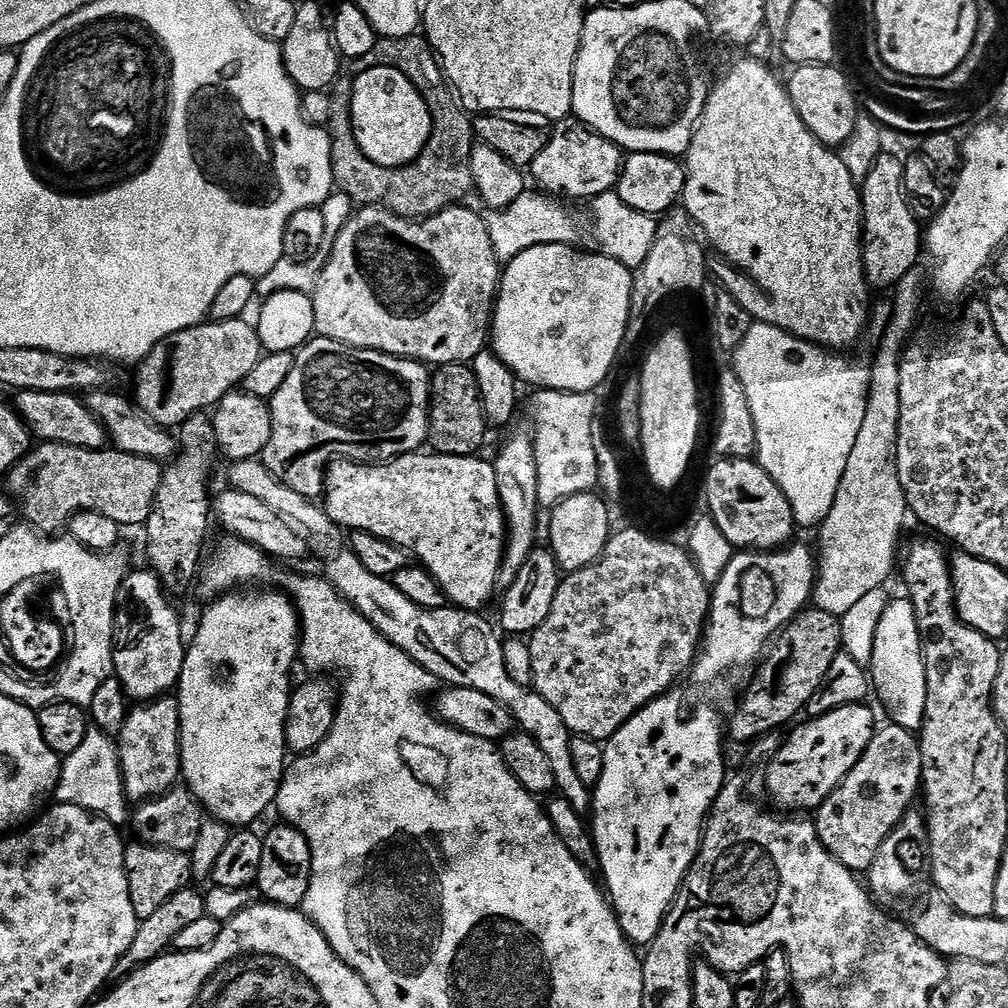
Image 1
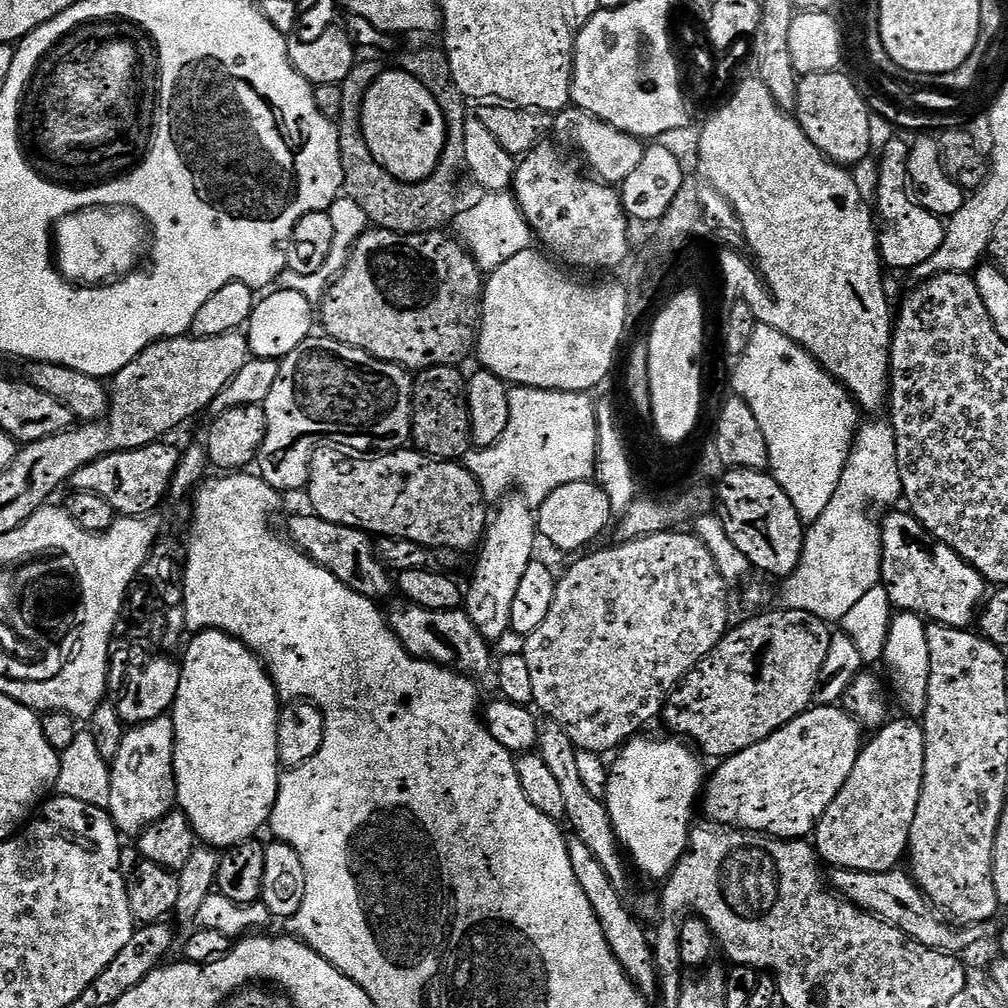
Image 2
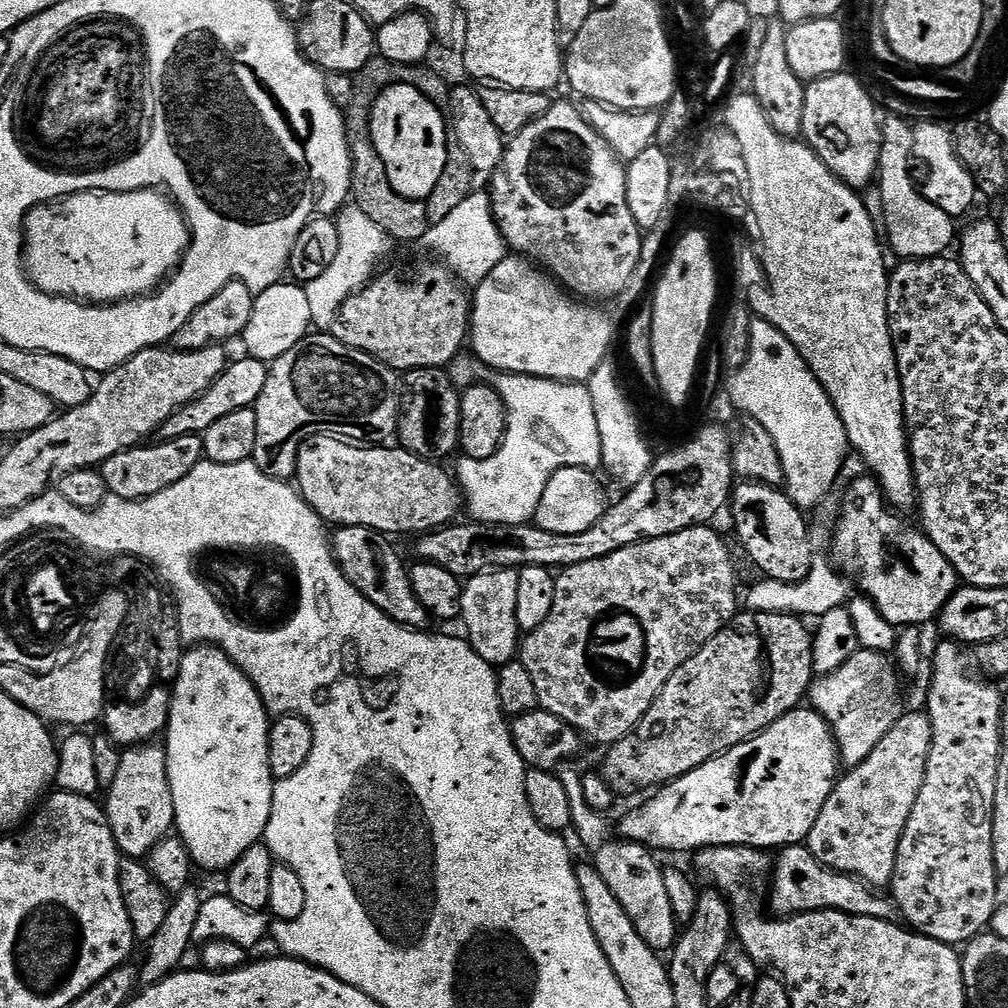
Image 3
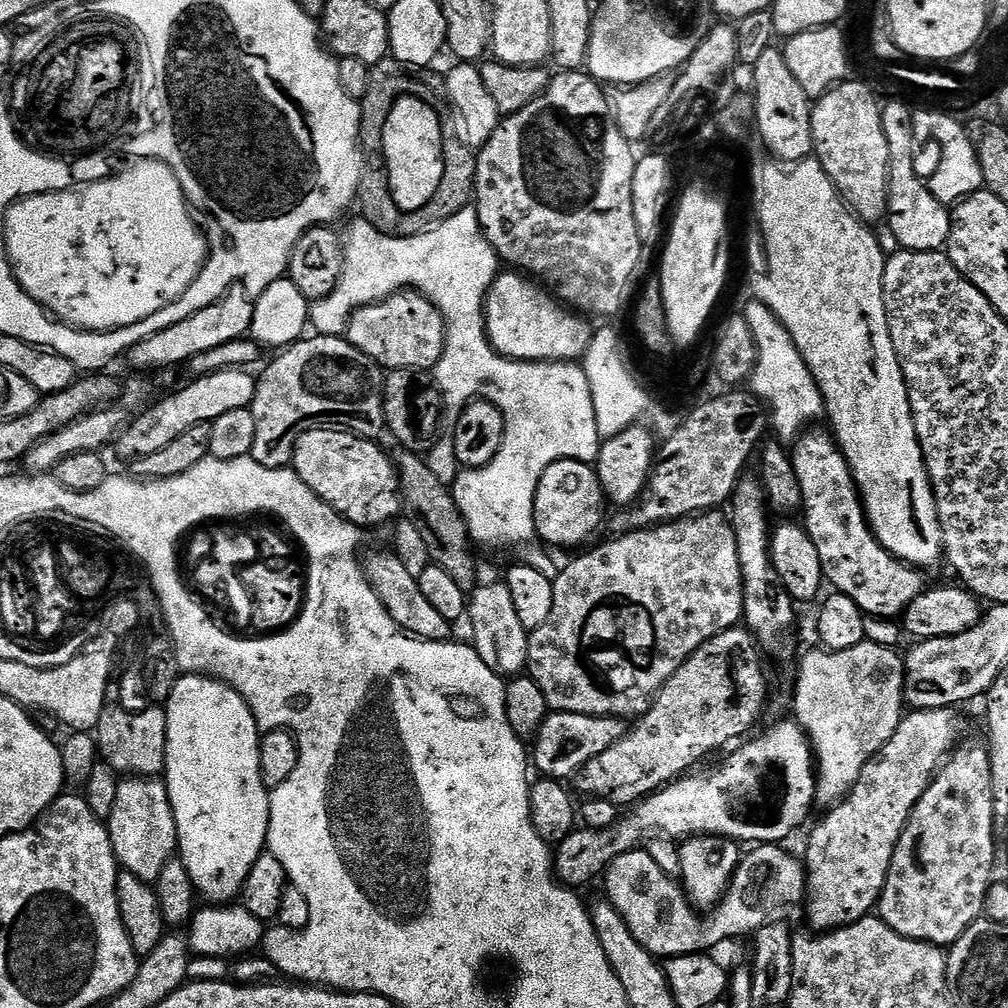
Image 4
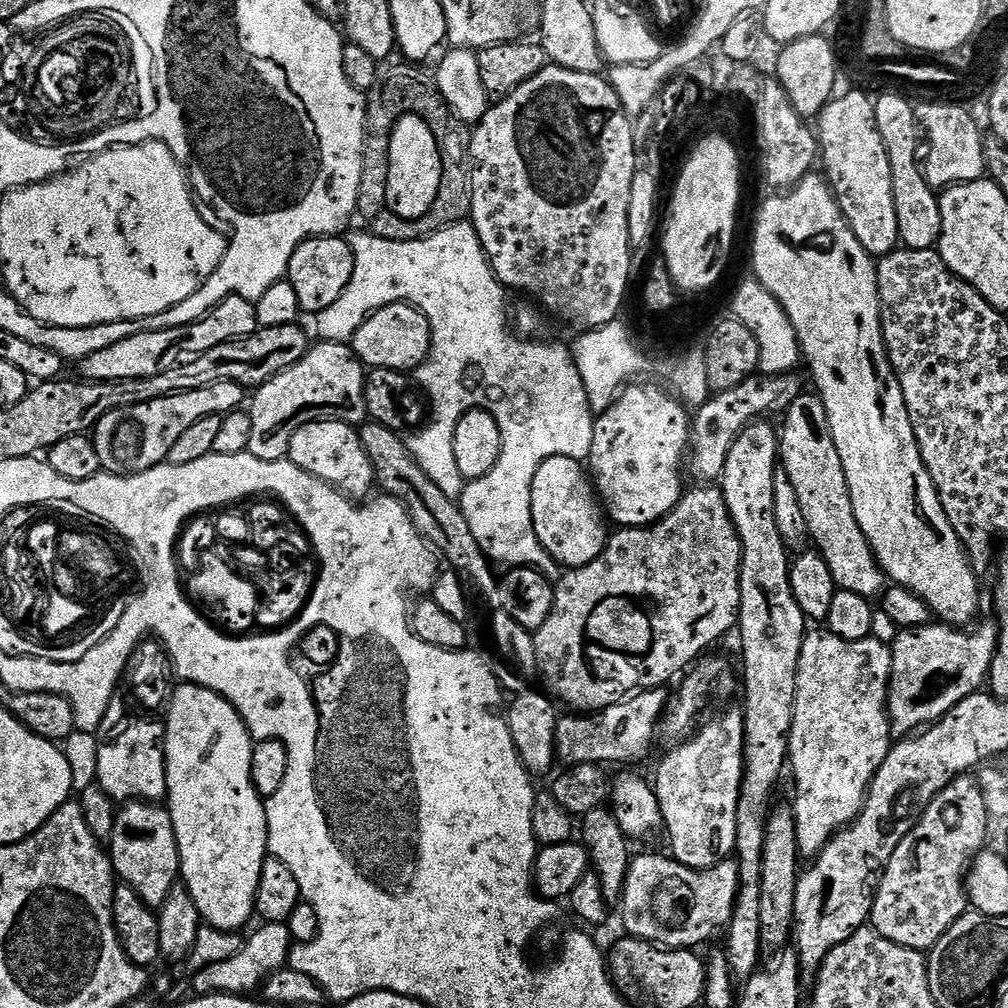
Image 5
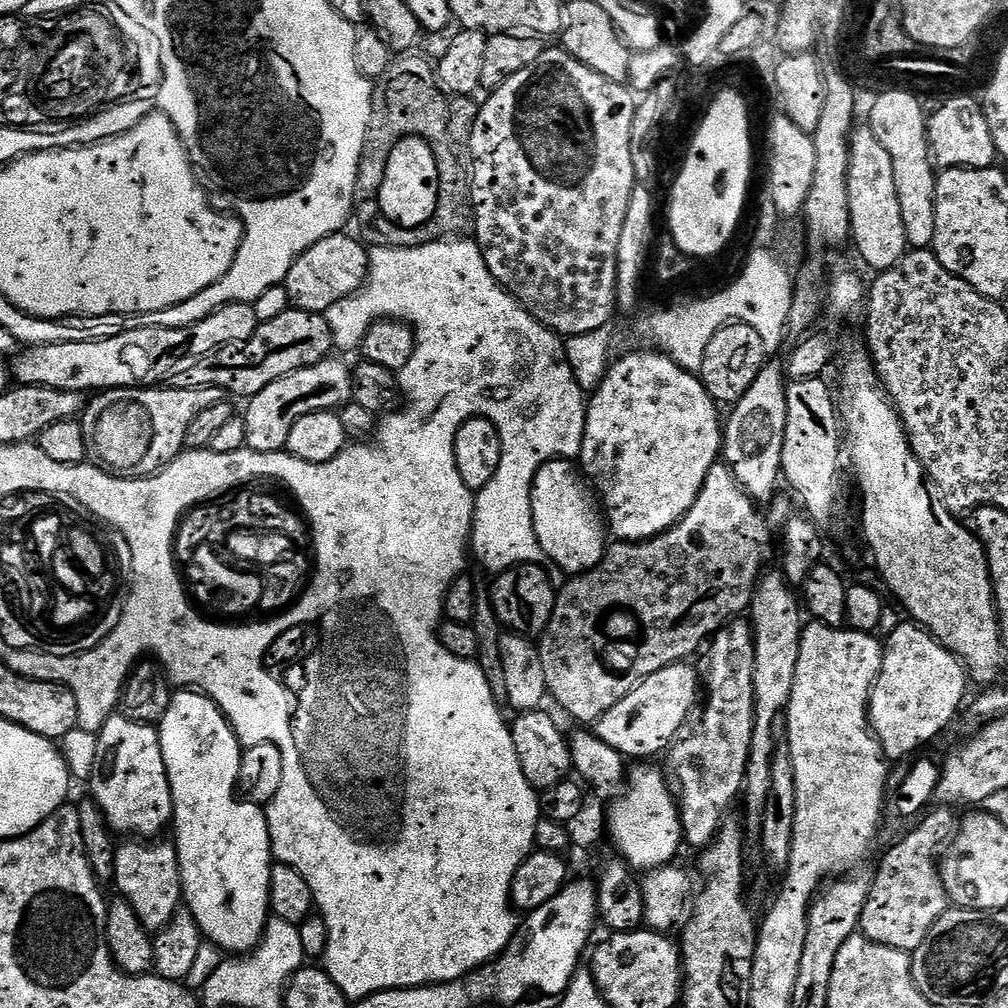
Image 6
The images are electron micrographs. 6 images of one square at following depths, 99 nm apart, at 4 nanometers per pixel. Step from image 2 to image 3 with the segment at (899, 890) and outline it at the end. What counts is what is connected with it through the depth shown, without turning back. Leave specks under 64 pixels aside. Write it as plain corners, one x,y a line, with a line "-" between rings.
789,844
787,848
779,849
770,873
771,884
770,908
780,918
798,916
802,912
845,912
851,916
890,921
895,921
898,916
895,903
887,895
881,894
856,876
818,862
818,858
814,858
814,854
804,844

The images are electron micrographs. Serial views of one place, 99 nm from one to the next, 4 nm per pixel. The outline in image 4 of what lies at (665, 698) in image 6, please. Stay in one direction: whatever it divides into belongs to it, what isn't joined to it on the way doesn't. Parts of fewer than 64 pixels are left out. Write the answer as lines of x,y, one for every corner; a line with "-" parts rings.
549,711
548,717
536,732
530,744
530,760
540,771
541,777
561,782
575,777
590,758
598,758
602,750
610,750
621,738
624,737
626,724
623,719
615,716
587,716
573,712

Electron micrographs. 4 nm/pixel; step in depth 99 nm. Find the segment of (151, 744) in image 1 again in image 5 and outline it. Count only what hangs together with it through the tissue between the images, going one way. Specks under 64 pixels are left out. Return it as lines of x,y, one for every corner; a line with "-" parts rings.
128,802
117,811
116,821
114,822
114,834
110,841
110,855
112,858
112,871
123,883
130,886
130,890
134,890
134,894
138,894
138,898
142,898
142,902
146,902
153,908
158,910
162,906
162,902
166,902
166,894
170,894
170,890
181,879
180,875
180,851
178,850
178,842
176,835
172,829
172,819
168,813
167,807
161,806
156,802

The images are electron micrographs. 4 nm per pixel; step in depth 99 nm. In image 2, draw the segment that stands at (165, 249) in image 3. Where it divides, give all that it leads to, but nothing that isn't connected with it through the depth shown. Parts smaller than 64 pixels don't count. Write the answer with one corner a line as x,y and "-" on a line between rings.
83,208
81,212
72,212
66,218
62,218
54,229
54,256
58,261
60,273
71,280
77,286
100,286
105,282
111,282
121,276
127,276
137,267
140,255
146,252
146,221
135,208

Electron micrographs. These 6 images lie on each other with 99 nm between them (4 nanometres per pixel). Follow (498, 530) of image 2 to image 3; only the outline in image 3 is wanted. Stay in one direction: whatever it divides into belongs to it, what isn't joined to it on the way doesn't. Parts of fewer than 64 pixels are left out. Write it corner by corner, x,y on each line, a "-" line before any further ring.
489,570
467,577
462,594
462,625
472,649
493,666
503,666
517,659
522,643
518,626
518,578
516,570

